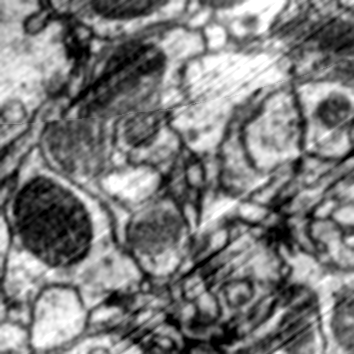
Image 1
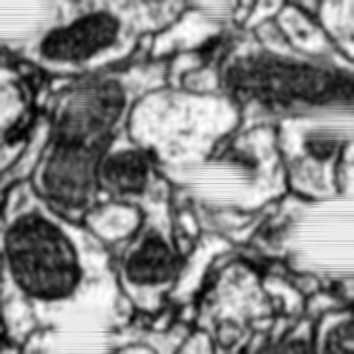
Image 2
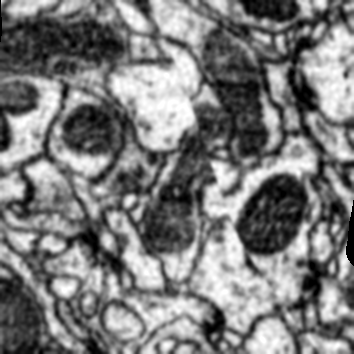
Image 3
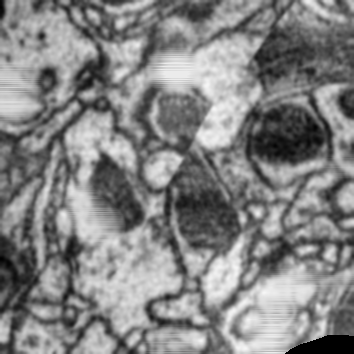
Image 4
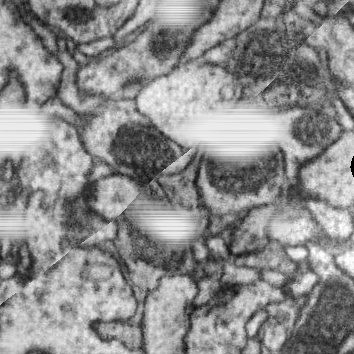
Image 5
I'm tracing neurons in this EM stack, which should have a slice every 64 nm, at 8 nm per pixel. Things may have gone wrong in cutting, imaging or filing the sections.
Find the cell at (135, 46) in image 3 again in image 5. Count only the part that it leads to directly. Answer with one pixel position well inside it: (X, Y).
(220, 54)

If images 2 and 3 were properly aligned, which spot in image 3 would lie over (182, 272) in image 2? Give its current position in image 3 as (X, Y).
(139, 241)

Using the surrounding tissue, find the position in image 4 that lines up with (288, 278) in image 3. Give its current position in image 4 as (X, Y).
(96, 263)

